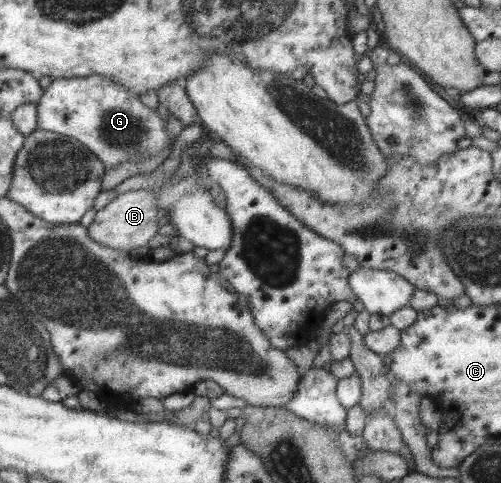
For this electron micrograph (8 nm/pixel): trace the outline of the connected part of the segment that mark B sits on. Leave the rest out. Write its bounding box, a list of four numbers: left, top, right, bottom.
[87,189,160,250]

